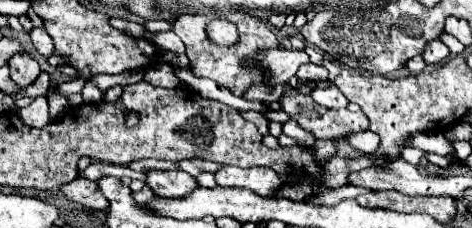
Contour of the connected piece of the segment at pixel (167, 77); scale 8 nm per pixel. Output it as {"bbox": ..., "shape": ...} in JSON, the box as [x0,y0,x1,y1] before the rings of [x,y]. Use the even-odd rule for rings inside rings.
{"bbox":[143,63,179,89],"shape":[[[161,63],[161,67],[157,65],[155,67],[155,75],[145,71],[145,77],[143,77],[147,83],[155,83],[159,87],[165,87],[165,89],[173,89],[179,85],[179,79],[175,75],[175,67],[169,65],[169,63]]]}

